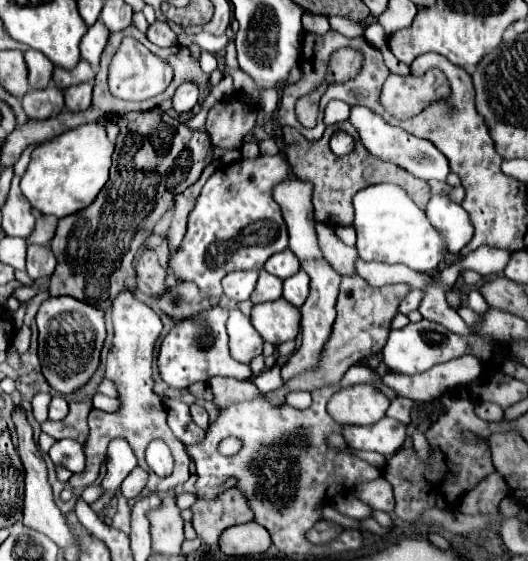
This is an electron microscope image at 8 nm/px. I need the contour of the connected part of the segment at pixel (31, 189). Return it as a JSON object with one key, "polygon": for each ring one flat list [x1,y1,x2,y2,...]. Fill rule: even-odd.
{"polygon":[[80,125,34,149,32,161,20,181,20,189,30,205,36,207,42,215,56,215,58,219,62,219,66,215,82,211,106,185,112,165,112,151,114,143,108,141,106,129,102,125]]}

